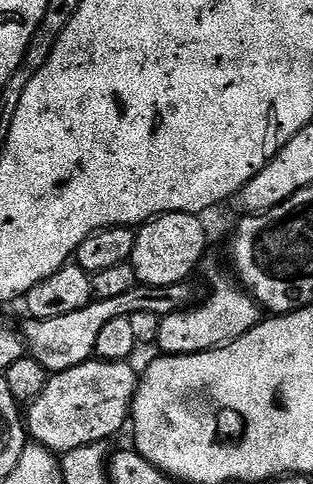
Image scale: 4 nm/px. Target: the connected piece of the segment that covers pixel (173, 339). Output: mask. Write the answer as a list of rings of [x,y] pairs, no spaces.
[[[227,276],[217,277],[211,284],[211,293],[204,300],[202,297],[184,312],[174,312],[172,316],[162,317],[159,322],[158,351],[168,356],[207,352],[220,344],[229,344],[256,328],[261,319],[259,303],[232,277],[231,280]]]

